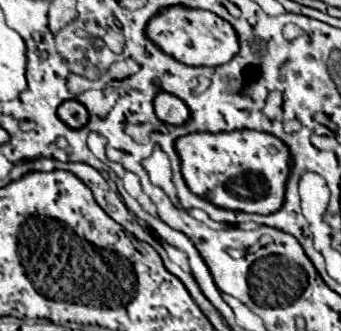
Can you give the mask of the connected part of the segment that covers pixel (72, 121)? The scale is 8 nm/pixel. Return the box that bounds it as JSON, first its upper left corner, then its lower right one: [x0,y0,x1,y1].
[58,100,88,128]

